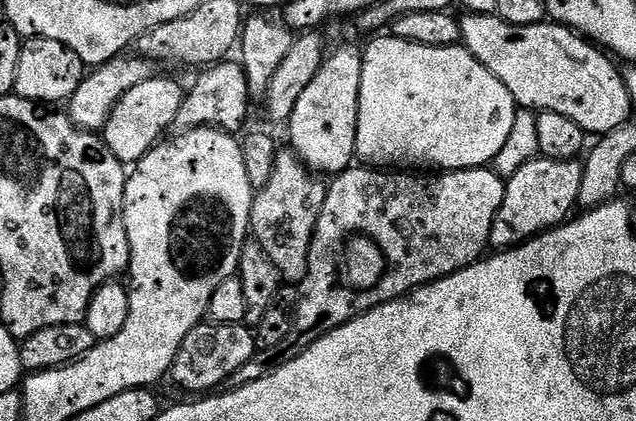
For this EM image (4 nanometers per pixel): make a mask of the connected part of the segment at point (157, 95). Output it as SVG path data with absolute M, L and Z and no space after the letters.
M154 76L135 84L135 88L131 88L131 92L115 104L105 125L103 137L109 151L123 164L136 164L173 130L173 121L175 116L179 116L185 96L183 86L181 90L180 84L173 78Z

